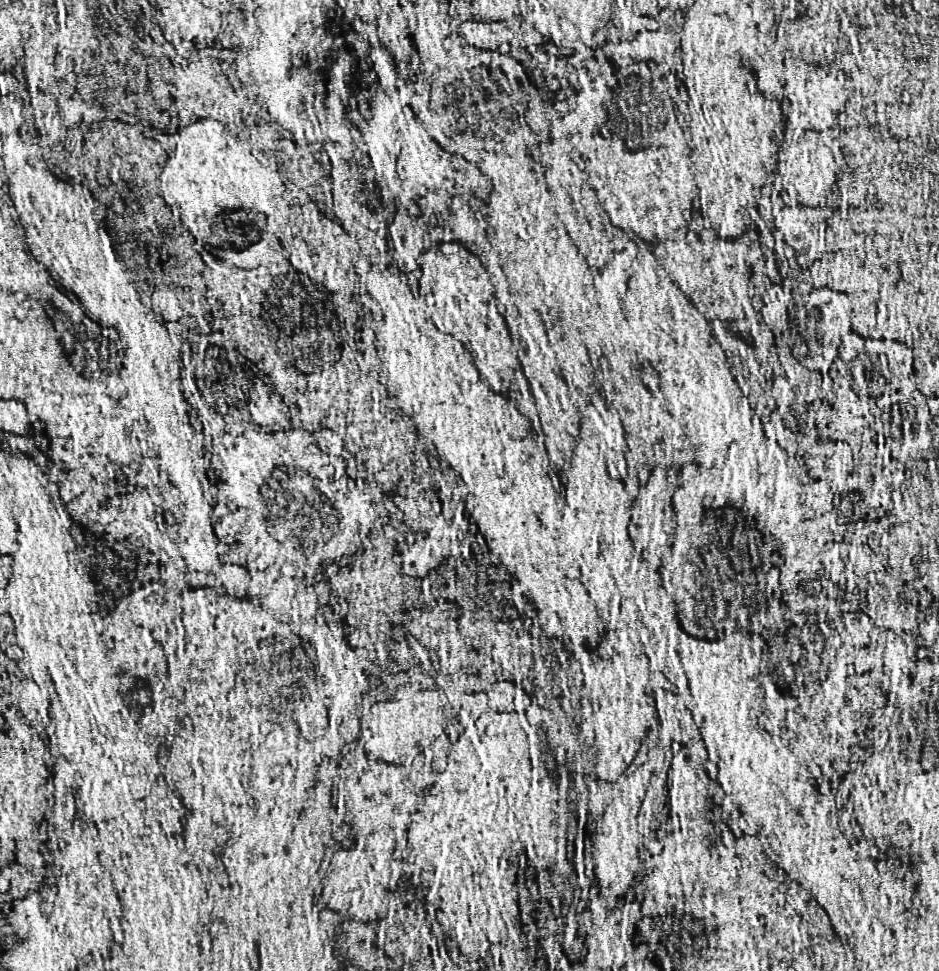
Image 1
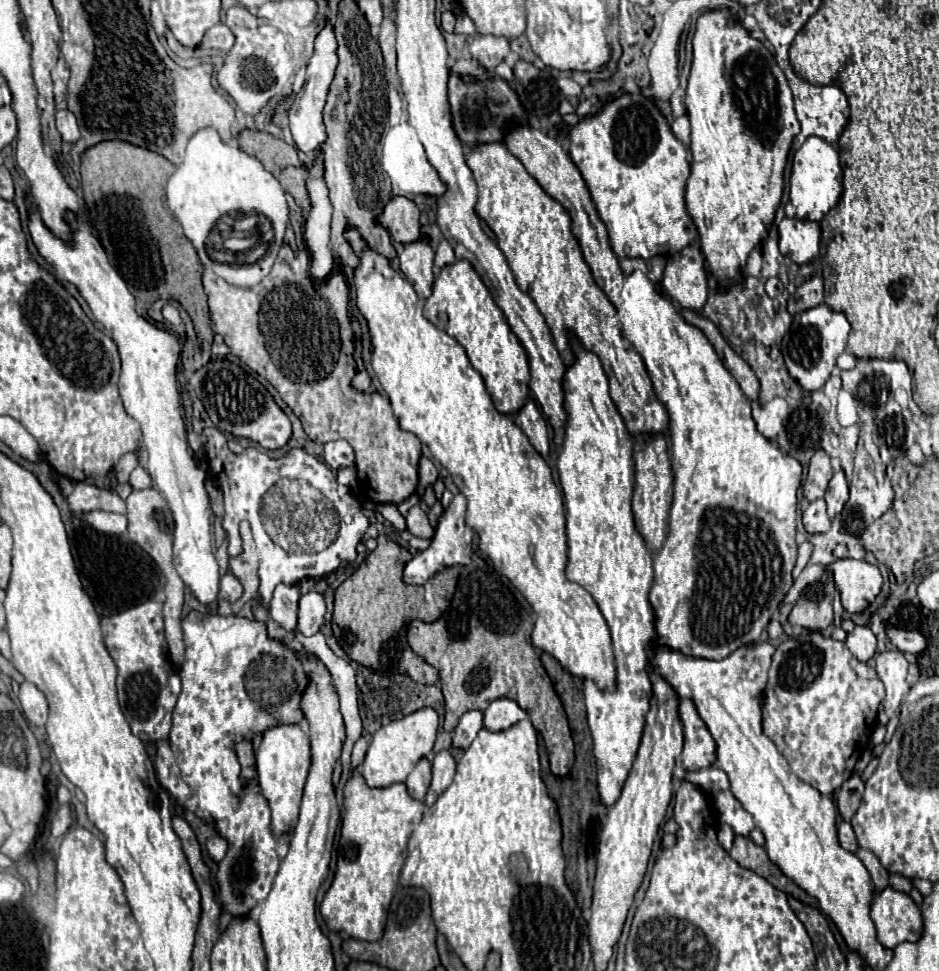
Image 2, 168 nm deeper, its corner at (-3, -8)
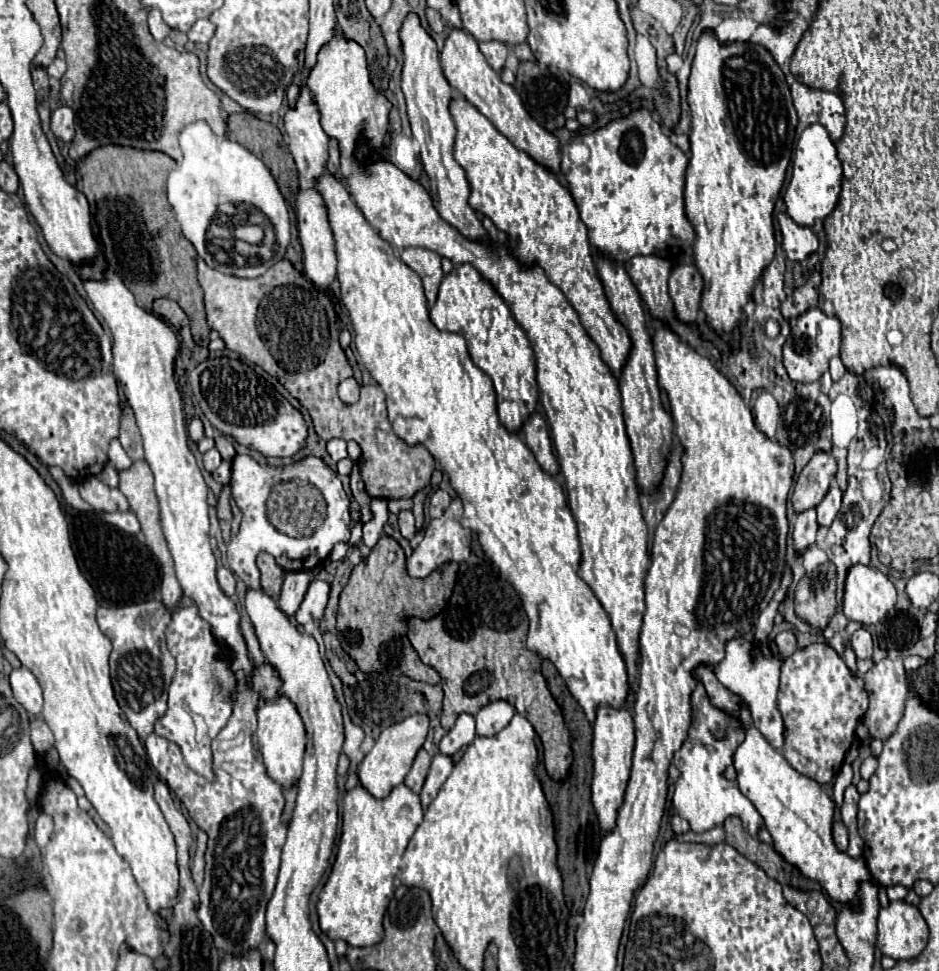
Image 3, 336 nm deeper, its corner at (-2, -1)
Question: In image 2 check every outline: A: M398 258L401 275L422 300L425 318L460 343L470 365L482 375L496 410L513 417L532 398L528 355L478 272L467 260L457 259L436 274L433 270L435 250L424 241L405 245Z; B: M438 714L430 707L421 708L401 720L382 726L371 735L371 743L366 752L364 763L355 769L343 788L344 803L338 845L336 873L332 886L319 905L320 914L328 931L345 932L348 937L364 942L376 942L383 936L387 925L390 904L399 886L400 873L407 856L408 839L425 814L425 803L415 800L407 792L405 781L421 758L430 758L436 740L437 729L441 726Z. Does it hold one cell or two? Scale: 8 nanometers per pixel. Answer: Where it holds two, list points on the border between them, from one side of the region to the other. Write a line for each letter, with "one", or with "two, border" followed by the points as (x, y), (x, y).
A: two, border (436, 274), (431, 293), (422, 302)
B: two, border (359, 769), (358, 771), (362, 779), (370, 787), (381, 788), (391, 783), (404, 783)

